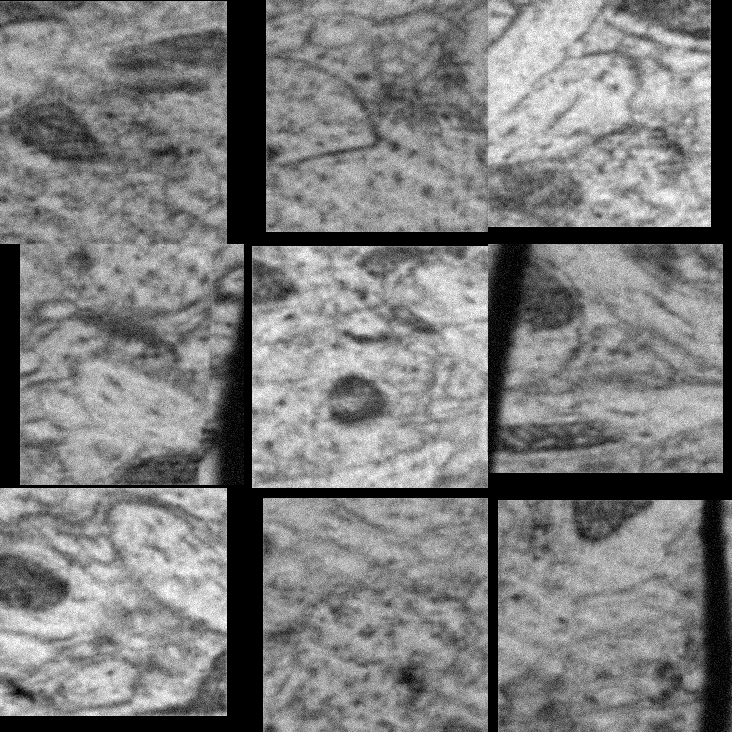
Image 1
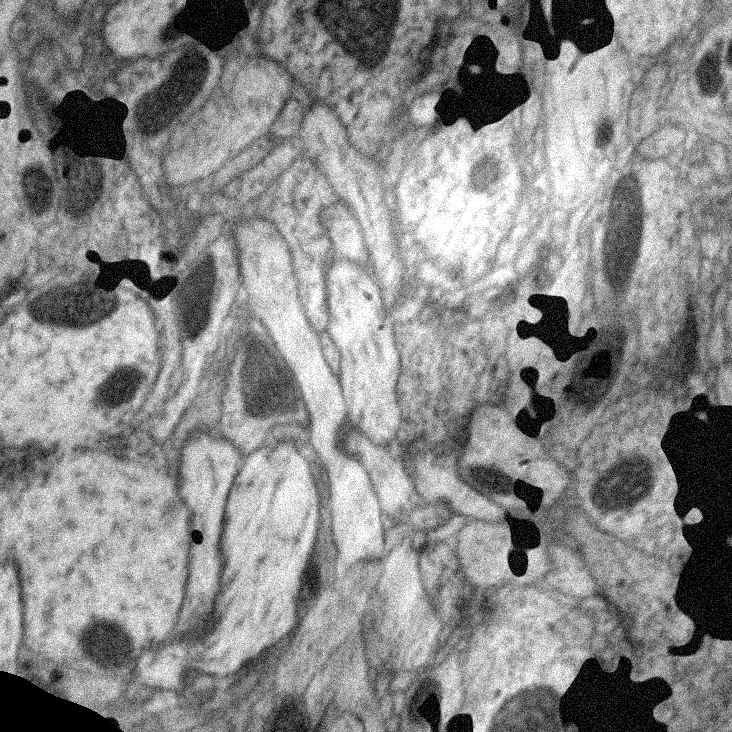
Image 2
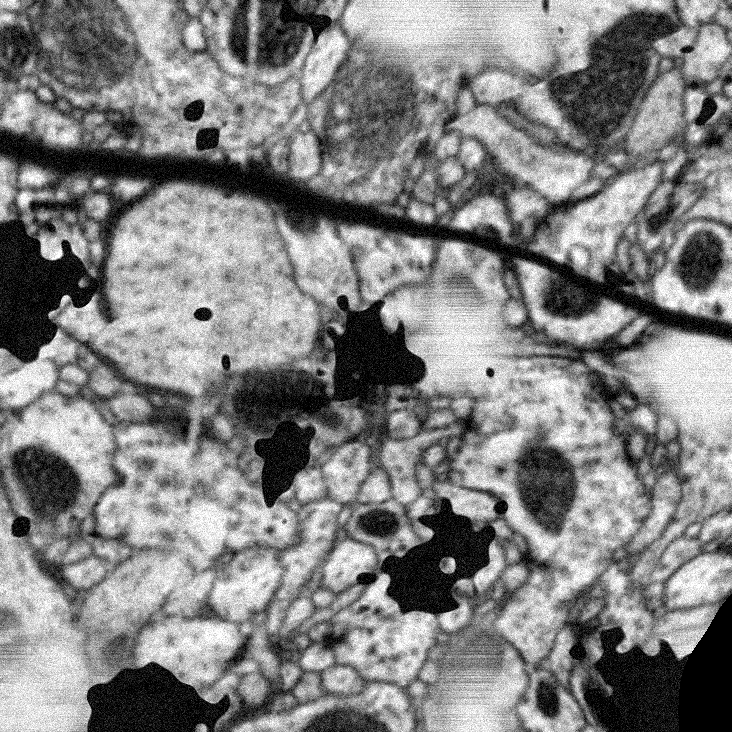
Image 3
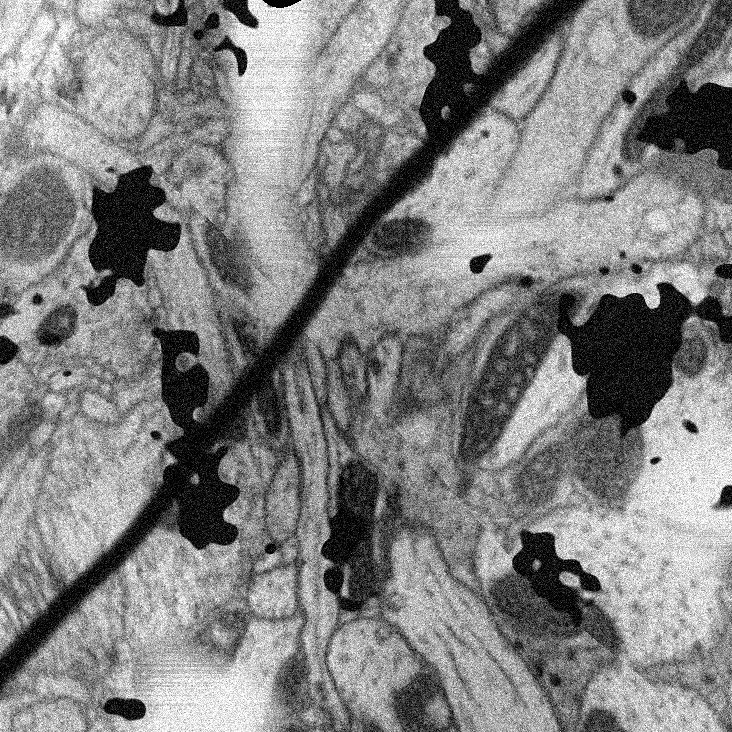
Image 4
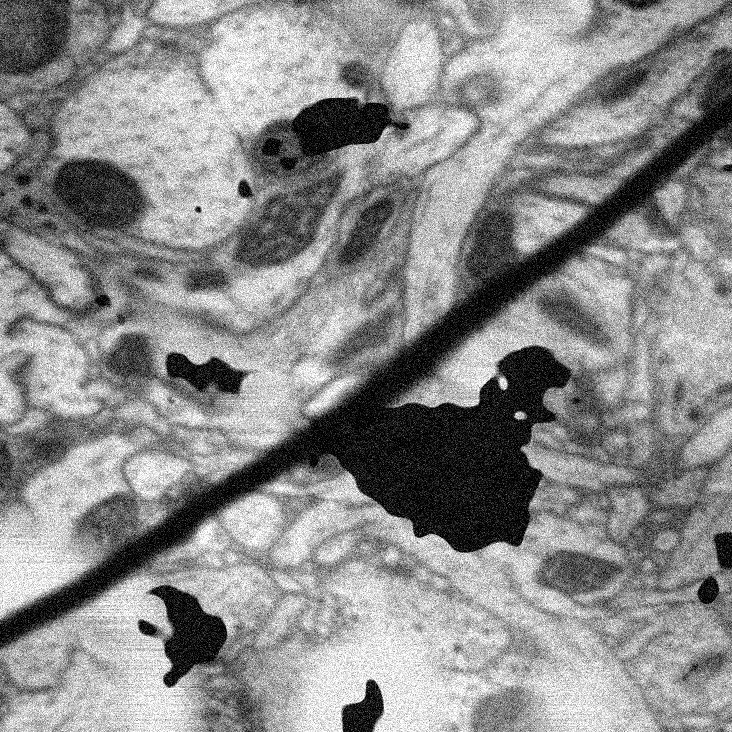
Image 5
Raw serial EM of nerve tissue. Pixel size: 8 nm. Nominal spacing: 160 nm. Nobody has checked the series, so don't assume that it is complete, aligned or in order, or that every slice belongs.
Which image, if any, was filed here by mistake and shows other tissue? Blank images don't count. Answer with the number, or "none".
3

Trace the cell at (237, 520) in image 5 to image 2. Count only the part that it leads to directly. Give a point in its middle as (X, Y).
(497, 554)

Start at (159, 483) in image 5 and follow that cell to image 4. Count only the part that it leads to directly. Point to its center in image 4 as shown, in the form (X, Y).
(271, 594)

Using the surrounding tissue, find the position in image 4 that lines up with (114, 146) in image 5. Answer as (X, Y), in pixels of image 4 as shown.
(646, 608)

